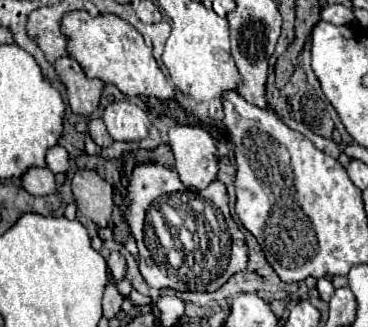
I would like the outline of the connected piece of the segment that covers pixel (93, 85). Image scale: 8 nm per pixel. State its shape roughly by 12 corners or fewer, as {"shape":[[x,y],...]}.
{"shape":[[71,56],[55,66],[71,110],[95,112],[105,84]]}

